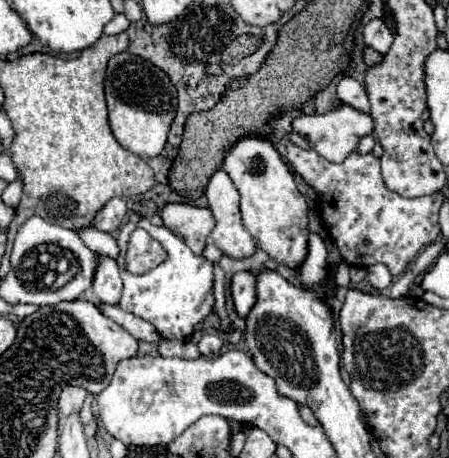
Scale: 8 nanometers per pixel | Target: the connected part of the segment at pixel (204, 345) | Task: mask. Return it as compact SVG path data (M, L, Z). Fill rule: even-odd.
M203 333L199 343L197 343L197 347L199 347L201 355L205 355L205 357L217 357L221 353L223 341L221 341L221 337L217 337L213 333Z

